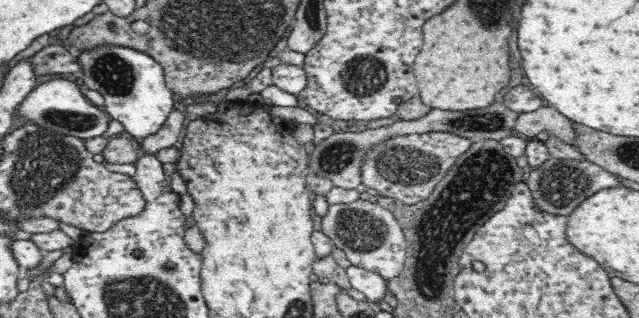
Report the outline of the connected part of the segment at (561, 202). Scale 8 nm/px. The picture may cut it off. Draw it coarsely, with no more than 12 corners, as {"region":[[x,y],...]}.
{"region":[[548,159],[527,170],[535,204],[568,216],[586,198],[620,187],[590,161]]}

